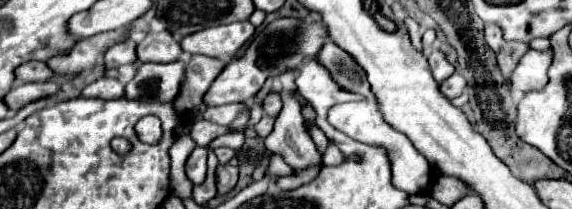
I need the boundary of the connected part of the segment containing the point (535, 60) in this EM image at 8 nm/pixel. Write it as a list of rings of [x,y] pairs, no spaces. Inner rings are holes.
[[[530,48],[520,58],[516,70],[510,76],[510,92],[513,100],[520,102],[530,90],[544,88],[548,82],[546,70],[550,64],[552,64],[552,50],[538,52]]]

